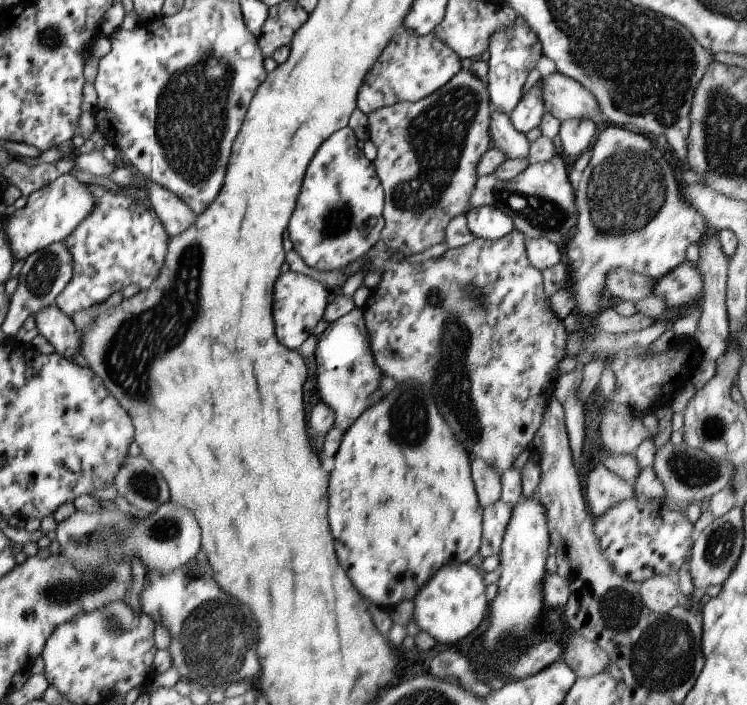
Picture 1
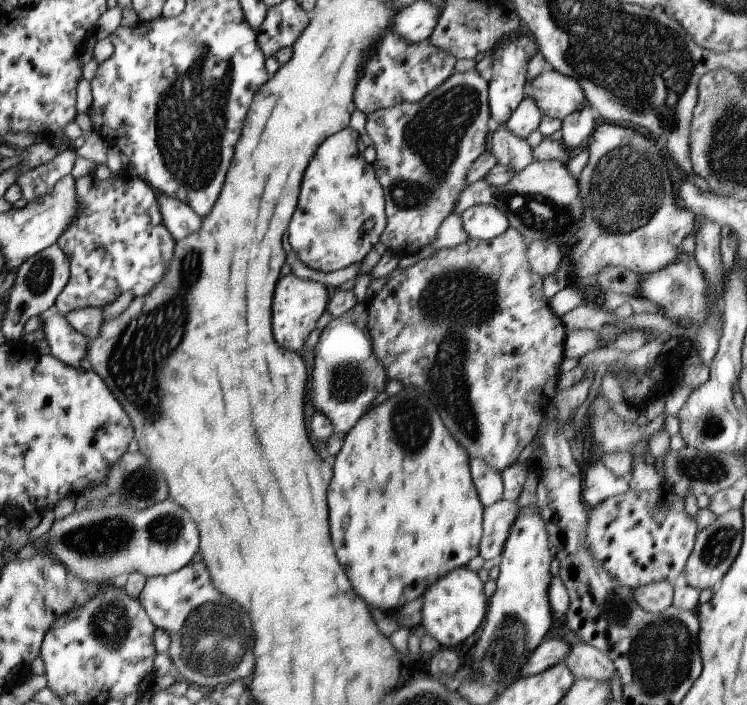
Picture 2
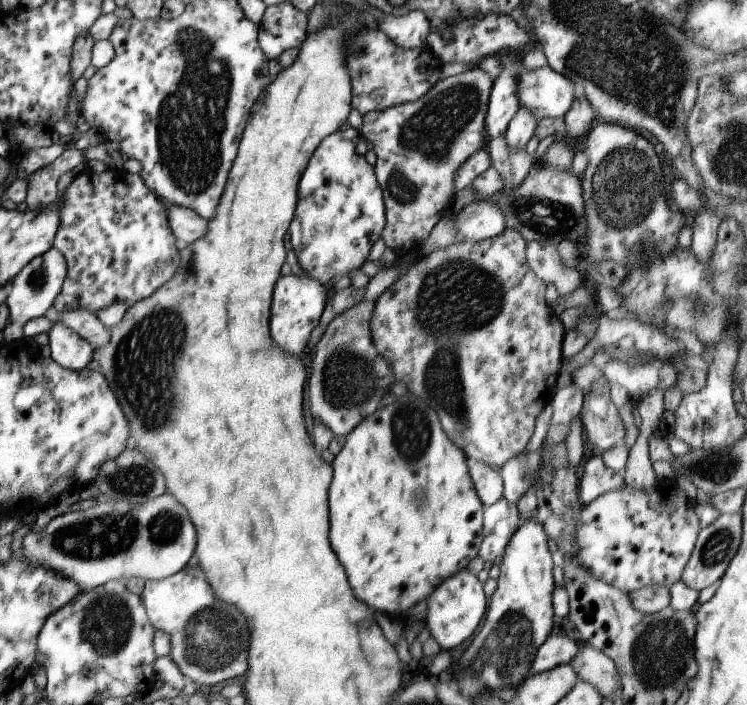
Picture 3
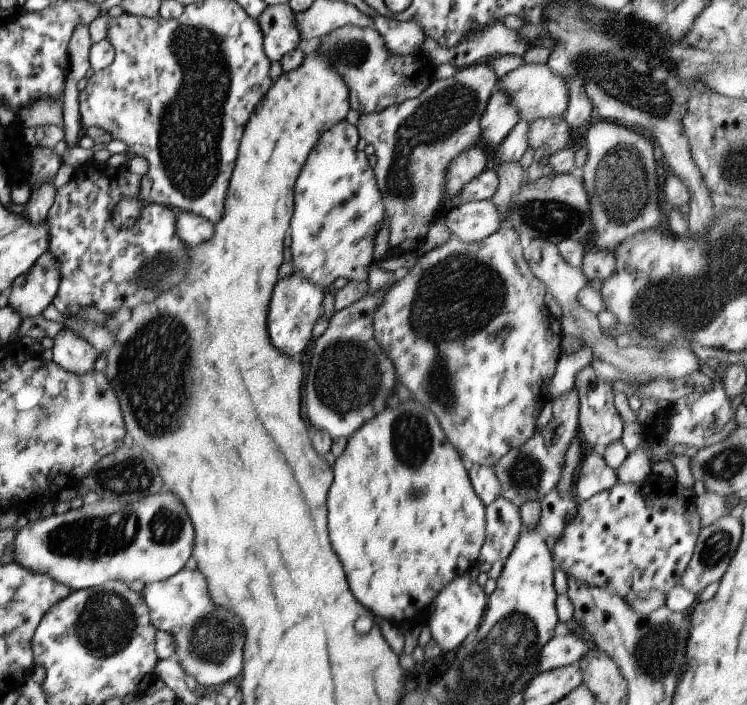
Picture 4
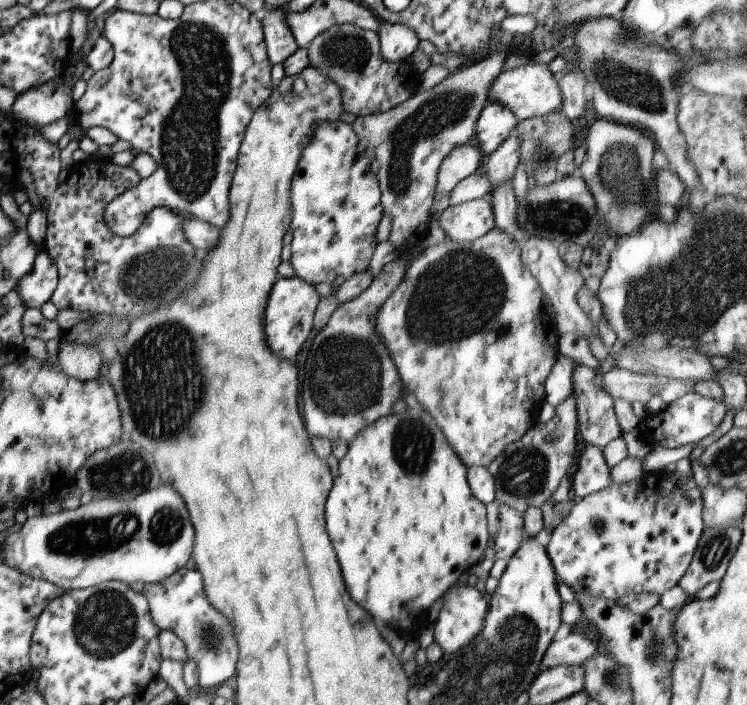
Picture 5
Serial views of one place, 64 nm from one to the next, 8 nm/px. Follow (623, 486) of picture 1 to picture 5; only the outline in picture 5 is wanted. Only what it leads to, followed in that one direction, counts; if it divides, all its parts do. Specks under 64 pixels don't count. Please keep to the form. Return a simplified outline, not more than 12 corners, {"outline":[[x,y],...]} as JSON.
{"outline":[[585,444],[571,474],[573,502],[613,482],[603,452]]}

